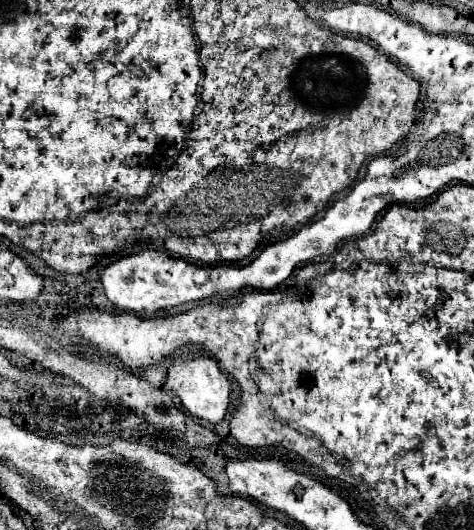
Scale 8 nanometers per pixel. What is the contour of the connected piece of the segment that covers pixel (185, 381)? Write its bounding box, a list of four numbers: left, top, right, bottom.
[166,353,230,423]

